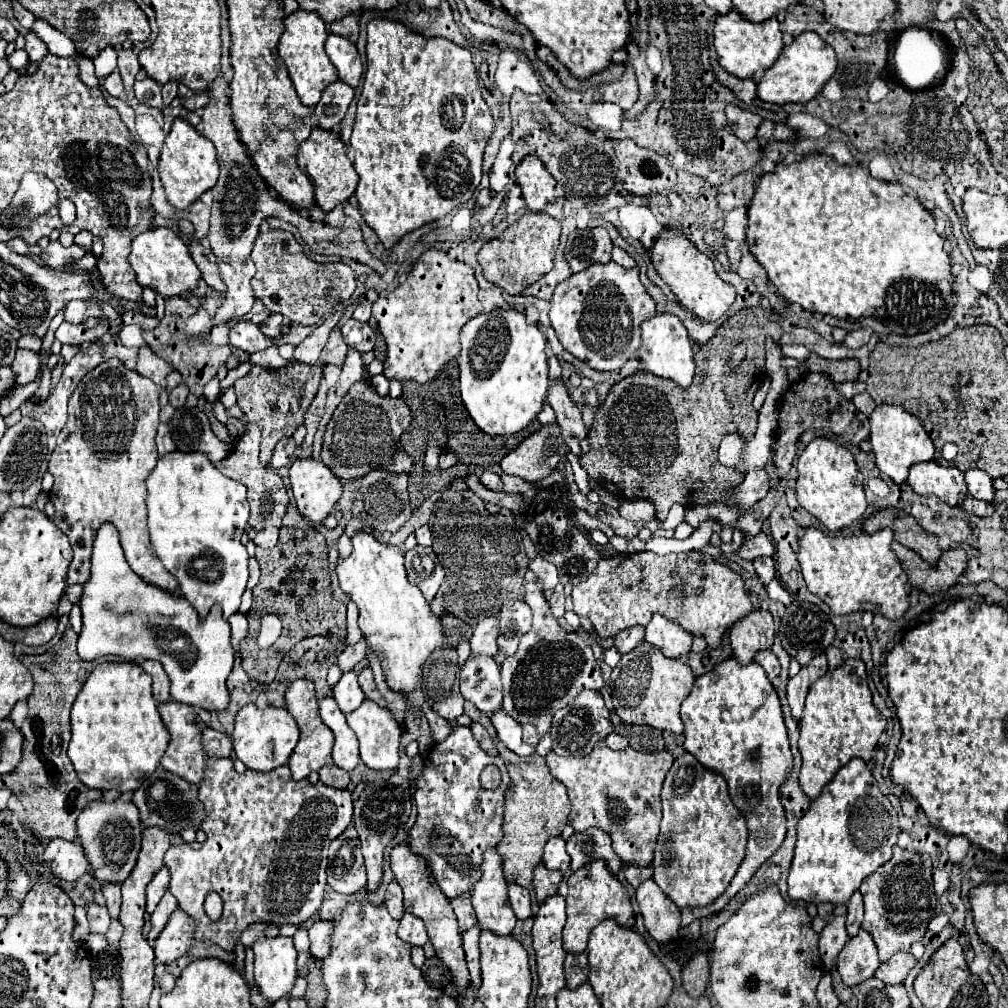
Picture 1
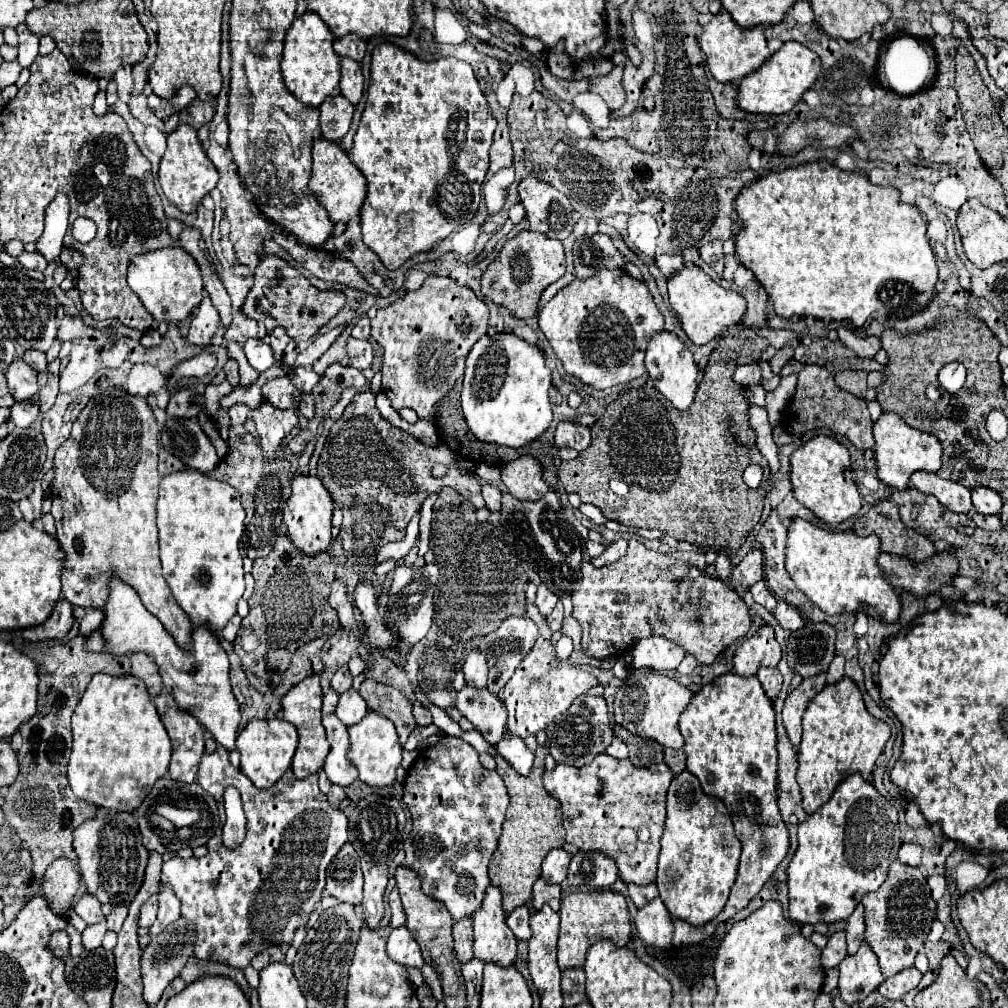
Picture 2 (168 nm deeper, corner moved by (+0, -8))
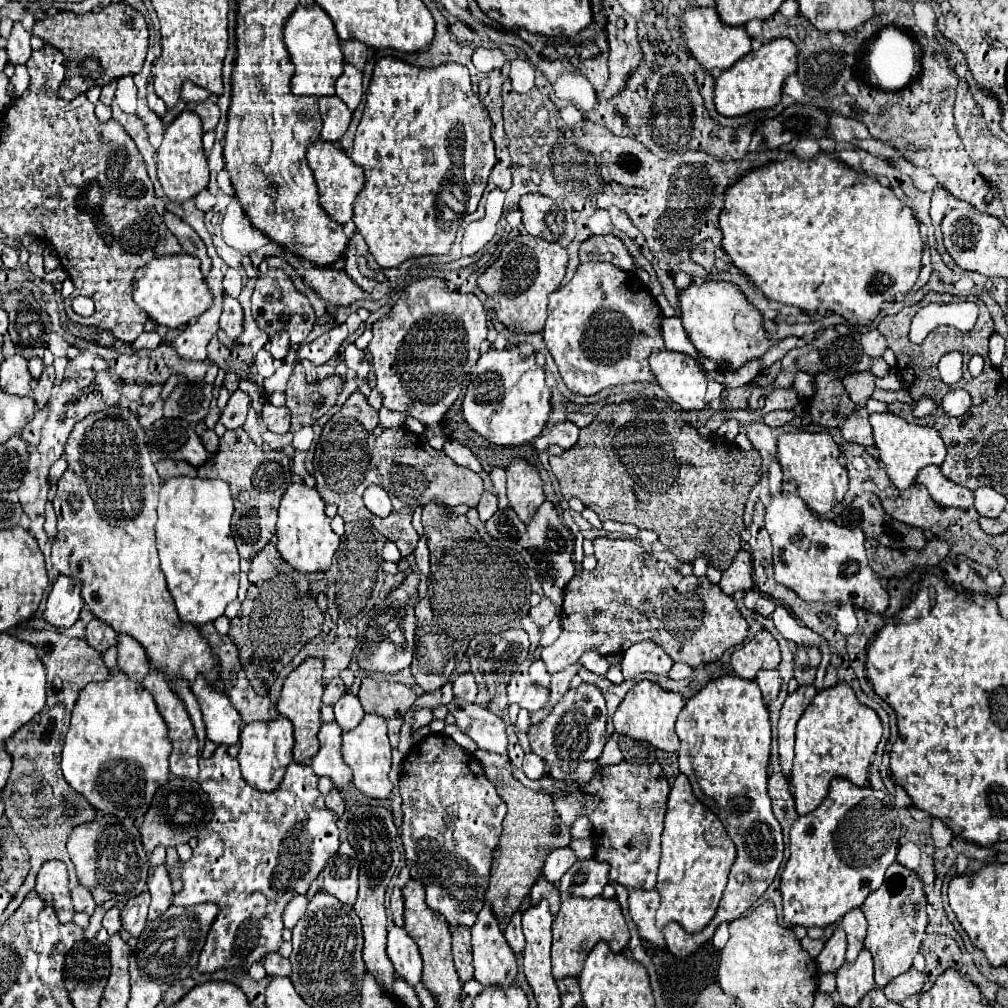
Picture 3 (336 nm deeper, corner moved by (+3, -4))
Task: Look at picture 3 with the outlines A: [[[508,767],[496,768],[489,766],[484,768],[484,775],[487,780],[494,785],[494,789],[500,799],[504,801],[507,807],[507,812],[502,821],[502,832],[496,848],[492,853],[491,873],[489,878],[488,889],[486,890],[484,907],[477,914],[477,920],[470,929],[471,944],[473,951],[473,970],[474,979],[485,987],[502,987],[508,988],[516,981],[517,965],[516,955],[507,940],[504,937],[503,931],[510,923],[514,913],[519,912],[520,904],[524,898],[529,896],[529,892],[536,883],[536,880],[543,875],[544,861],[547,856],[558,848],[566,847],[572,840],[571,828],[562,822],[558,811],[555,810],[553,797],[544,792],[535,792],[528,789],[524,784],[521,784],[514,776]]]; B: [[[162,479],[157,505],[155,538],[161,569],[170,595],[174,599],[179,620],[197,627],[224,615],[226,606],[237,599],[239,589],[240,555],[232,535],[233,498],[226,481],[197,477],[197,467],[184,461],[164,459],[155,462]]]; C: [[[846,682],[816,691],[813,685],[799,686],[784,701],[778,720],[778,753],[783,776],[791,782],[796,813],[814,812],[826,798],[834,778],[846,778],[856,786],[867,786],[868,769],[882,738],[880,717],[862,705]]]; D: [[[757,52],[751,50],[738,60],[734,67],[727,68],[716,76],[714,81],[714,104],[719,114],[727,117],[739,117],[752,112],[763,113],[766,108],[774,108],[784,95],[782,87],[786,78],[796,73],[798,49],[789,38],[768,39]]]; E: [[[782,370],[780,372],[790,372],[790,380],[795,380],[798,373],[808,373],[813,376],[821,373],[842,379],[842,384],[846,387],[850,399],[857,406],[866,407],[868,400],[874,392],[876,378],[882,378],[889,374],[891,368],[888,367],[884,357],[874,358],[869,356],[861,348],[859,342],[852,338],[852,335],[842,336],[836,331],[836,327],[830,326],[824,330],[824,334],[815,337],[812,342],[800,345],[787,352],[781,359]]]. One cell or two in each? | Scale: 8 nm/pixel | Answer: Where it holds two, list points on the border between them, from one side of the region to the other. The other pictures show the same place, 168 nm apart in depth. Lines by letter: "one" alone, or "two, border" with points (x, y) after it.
A: two, border (485, 903), (489, 906), (502, 931)
B: two, border (196, 477), (180, 475), (163, 481)
C: two, border (817, 692), (796, 722), (789, 778)
D: one
E: two, border (877, 376), (864, 370), (850, 373), (842, 379)

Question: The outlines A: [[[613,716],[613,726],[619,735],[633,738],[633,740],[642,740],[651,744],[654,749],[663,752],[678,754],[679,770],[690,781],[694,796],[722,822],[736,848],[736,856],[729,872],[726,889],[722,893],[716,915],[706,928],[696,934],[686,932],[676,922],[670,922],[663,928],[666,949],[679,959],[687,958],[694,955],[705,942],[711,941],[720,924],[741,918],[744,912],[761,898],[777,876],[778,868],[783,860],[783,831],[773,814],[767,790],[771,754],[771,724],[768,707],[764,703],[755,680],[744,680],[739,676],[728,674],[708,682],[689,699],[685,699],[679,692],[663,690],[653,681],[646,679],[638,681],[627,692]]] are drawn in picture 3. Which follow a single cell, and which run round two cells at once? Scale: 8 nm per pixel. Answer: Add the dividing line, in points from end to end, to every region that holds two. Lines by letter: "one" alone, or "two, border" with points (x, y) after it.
A: two, border (687, 699), (679, 711), (674, 724), (674, 730), (679, 740), (677, 753)

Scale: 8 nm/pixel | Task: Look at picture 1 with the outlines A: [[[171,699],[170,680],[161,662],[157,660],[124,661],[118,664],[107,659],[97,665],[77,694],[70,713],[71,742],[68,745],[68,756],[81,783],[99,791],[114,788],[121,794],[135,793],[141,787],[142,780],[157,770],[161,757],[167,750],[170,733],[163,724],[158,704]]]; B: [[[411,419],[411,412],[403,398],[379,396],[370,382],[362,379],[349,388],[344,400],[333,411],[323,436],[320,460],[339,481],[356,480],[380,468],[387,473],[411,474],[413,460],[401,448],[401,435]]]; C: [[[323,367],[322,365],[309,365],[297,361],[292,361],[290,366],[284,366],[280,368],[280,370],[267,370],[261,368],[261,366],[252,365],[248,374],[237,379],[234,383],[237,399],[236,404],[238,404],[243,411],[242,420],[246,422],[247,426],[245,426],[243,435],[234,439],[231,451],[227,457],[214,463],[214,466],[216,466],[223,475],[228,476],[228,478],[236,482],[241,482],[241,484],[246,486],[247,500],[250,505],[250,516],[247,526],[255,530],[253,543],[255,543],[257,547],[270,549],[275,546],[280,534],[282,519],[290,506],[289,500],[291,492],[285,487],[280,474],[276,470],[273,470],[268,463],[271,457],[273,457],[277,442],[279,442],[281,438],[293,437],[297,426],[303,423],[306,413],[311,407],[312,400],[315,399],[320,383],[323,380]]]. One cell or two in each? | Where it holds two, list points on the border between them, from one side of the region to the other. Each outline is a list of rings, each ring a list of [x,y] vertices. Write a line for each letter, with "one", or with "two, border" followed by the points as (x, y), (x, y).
A: two, border (139, 662), (151, 677), (151, 693), (158, 703)
B: one
C: two, border (246, 423), (254, 423), (260, 429), (258, 458), (267, 465)

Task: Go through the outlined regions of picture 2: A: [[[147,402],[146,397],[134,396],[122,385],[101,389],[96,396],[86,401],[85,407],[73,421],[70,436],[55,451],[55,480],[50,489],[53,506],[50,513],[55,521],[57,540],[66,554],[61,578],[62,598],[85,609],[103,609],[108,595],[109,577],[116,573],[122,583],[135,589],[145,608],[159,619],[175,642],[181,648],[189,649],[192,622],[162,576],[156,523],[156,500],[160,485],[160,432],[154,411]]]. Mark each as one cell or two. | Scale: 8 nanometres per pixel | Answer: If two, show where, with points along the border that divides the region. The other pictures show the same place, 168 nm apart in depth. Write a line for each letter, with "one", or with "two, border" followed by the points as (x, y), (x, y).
A: one

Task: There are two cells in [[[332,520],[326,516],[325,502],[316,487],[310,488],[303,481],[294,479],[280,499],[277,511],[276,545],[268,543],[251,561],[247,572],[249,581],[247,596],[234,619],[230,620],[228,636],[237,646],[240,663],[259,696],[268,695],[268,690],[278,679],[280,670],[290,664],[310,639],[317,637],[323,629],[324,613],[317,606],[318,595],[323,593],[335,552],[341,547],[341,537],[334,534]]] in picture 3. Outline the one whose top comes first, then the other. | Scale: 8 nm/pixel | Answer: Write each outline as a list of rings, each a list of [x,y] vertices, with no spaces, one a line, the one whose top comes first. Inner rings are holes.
[[[294,479],[282,495],[277,511],[275,546],[279,556],[303,575],[329,572],[335,552],[341,547],[341,537],[334,534],[331,523],[325,513],[325,502],[316,487],[310,488],[303,481]]]
[[[270,543],[251,561],[247,577],[247,596],[235,618],[230,620],[227,635],[238,648],[250,685],[256,694],[266,696],[280,670],[290,664],[304,644],[322,632],[324,613],[317,606],[316,598],[323,593],[327,578],[325,572],[303,575],[295,571]]]

